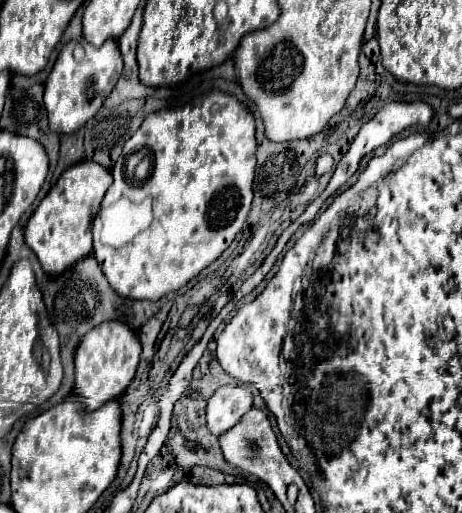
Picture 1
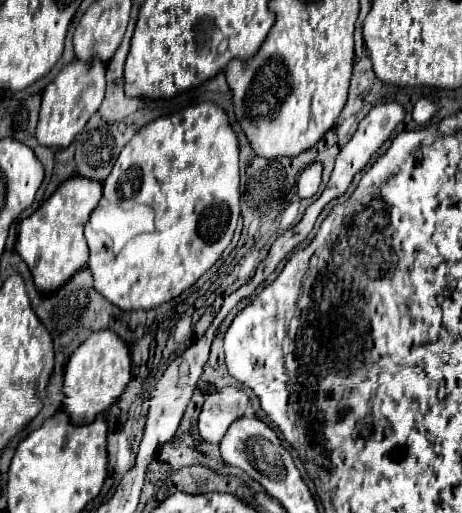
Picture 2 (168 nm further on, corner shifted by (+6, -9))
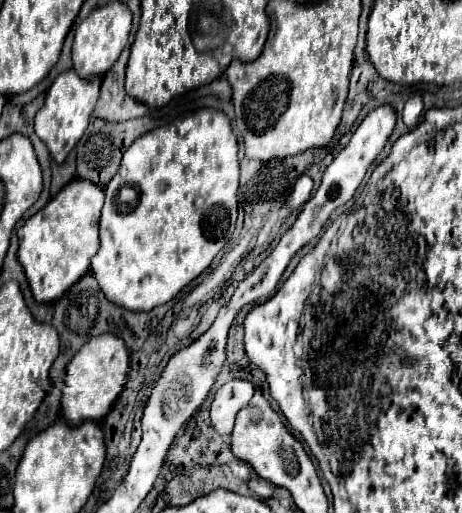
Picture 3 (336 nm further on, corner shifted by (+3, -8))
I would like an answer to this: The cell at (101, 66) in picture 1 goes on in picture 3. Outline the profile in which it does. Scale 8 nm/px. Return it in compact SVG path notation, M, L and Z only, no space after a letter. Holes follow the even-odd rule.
M75 70L61 72L55 78L55 82L51 84L45 104L35 114L35 134L47 144L55 162L61 164L67 158L67 154L73 150L73 146L81 140L83 132L87 130L89 118L91 118L93 108L99 100L99 88L101 88L99 76L81 78Z

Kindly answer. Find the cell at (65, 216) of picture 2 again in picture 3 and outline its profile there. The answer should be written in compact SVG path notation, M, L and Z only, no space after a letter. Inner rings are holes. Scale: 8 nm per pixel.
M75 178L17 230L17 258L27 274L37 302L55 302L65 290L83 278L83 274L89 272L89 262L99 250L99 218L103 200L105 192L101 186Z

